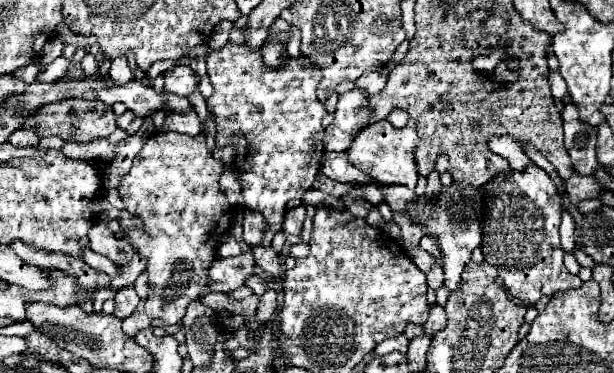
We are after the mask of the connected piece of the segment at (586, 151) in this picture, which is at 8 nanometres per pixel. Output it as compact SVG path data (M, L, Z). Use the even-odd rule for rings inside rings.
M566 104L560 112L564 120L564 144L578 174L590 176L598 168L596 160L596 128L576 120L576 106ZM568 122L568 124L566 124Z

